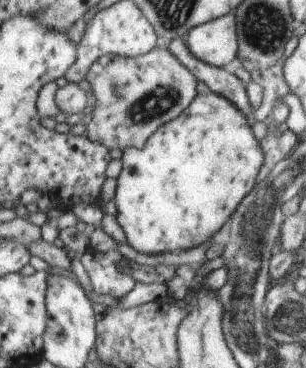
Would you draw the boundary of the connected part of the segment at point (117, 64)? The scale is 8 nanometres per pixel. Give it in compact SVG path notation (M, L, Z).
M165 44L159 45L156 50L137 58L112 54L103 55L97 59L92 70L88 72L87 81L94 94L92 99L94 105L90 105L86 112L91 114L91 123L85 127L83 136L113 150L122 151L125 147L142 149L151 136L165 123L184 114L192 105L193 99L197 97L197 91L195 91L197 81L193 77L193 72L189 71L189 68L185 67L180 60L177 60L177 56L173 55L173 52L169 51Z

